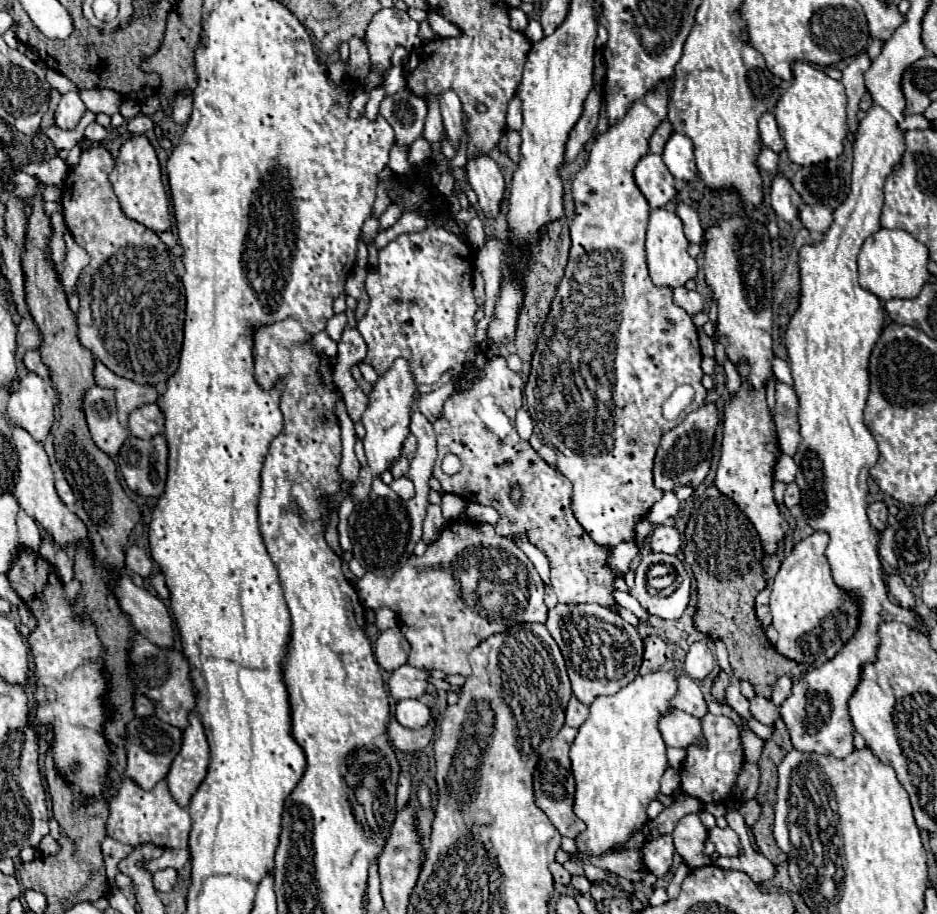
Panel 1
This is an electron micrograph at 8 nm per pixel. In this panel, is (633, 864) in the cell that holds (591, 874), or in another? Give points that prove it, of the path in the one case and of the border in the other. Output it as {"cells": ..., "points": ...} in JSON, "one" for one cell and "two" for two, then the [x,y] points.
{"cells":"two","points":[[580,860],[592,863],[593,865],[596,865],[601,869],[606,869],[608,872],[610,872]]}

